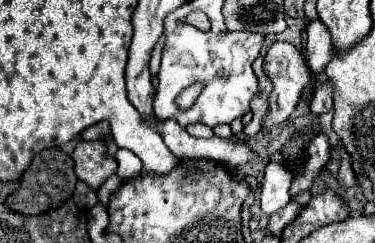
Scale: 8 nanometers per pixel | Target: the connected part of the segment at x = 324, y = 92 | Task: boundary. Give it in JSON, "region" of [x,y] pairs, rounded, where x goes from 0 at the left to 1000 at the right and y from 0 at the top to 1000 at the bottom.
{"region":[[[864,329],[859,346],[843,354],[832,403],[827,403],[827,453],[832,469],[853,477],[853,469],[869,469],[885,453],[885,379],[891,379],[891,354],[880,346],[880,329]]]}

